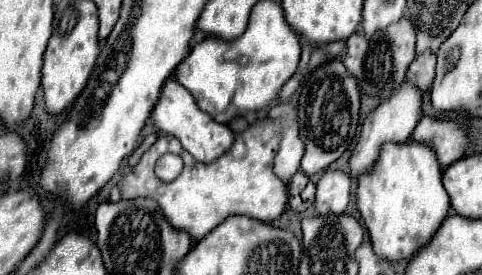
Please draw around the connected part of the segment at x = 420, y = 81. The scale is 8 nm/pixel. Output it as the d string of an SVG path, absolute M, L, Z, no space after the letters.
M423 52L423 54L419 54L419 56L411 62L405 80L411 82L413 86L417 86L419 90L427 92L427 90L431 88L431 84L433 84L433 78L435 78L435 62L437 62L437 60L435 60L435 54L433 54L433 52Z

